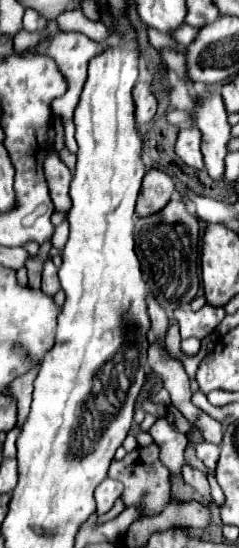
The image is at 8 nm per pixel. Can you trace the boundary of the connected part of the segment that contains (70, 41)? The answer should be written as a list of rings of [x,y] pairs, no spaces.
[[[57,33],[55,37],[51,39],[45,39],[41,41],[39,45],[33,47],[35,53],[43,53],[47,57],[51,57],[57,65],[59,65],[59,71],[63,73],[65,81],[67,81],[67,93],[63,93],[63,97],[57,97],[51,105],[53,113],[55,115],[61,115],[63,119],[63,125],[65,125],[65,145],[71,153],[77,153],[77,143],[75,143],[75,129],[73,129],[73,109],[77,105],[79,100],[79,93],[83,89],[83,81],[85,81],[85,75],[87,75],[87,63],[99,55],[101,51],[105,51],[109,45],[107,43],[97,43],[97,41],[91,41],[89,37],[85,37],[83,33]]]

